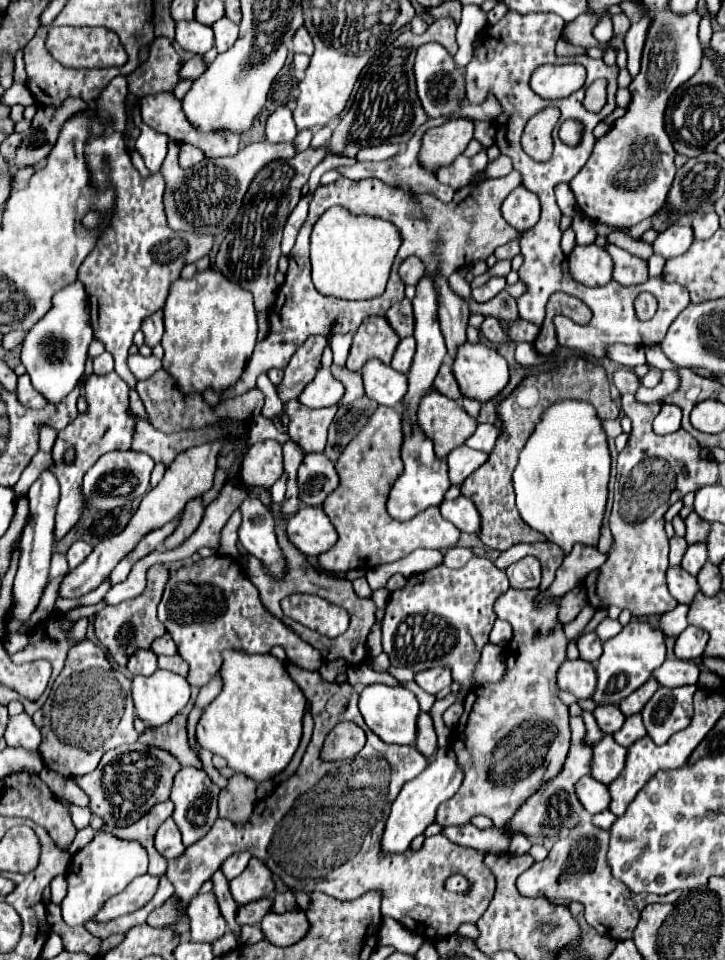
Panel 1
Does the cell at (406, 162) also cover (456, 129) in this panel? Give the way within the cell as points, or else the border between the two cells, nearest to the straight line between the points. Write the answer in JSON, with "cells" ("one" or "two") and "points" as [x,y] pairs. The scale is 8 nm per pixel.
{"cells":"two","points":[[435,173],[428,172],[423,166],[420,166],[418,154],[421,148],[421,139],[424,137],[425,131],[452,120]]}

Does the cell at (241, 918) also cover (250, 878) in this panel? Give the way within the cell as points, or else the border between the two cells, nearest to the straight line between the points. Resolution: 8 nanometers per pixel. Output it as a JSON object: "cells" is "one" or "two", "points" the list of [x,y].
{"cells":"two","points":[[239,905],[243,906],[254,902],[254,900],[261,900],[262,898],[272,897]]}

